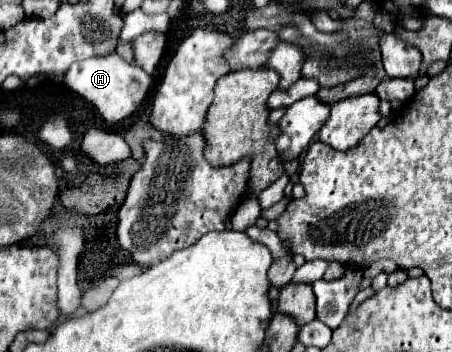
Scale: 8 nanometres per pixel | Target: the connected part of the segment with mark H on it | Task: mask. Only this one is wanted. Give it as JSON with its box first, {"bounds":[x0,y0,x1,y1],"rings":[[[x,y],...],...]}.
{"bounds":[64,54,152,124],"rings":[[[110,54],[108,58],[88,58],[72,64],[66,72],[64,86],[96,106],[96,110],[108,124],[116,124],[138,110],[152,86],[152,78],[144,70],[140,70],[140,66],[124,62],[118,54]]]}

